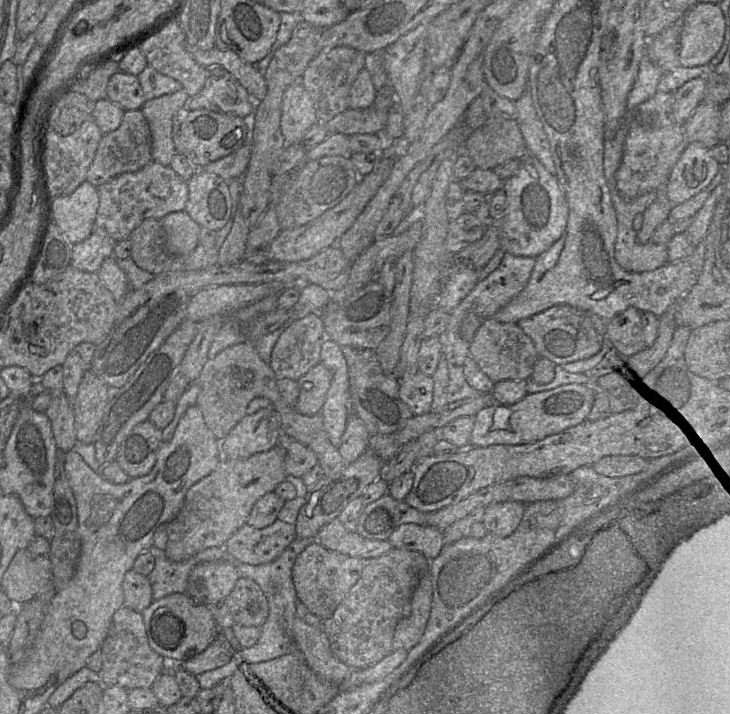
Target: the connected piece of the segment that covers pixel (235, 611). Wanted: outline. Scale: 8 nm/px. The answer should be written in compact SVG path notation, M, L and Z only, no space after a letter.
M239 578L223 603L233 622L242 626L261 628L269 616L269 604L264 592L250 579Z

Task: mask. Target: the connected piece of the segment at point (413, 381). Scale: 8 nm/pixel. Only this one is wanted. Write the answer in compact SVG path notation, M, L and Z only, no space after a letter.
M420 370L414 374L398 375L399 396L415 415L425 414L431 410L434 392L434 380Z

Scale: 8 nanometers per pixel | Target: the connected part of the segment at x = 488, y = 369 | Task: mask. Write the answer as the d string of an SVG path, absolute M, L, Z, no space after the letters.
M495 318L483 321L470 345L470 356L479 368L493 381L527 380L539 359L532 339L517 323L500 322Z

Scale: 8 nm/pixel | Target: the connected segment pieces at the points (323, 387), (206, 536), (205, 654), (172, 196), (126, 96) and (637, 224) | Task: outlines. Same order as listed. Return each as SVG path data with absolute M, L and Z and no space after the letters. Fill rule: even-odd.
M322 363L298 380L299 396L293 409L305 416L320 413L330 386L330 372Z
M282 446L255 453L245 459L220 461L216 469L187 492L181 511L167 525L166 557L183 561L212 547L225 547L232 535L247 523L253 505L290 475L285 471L287 451Z
M220 634L208 644L203 652L179 663L179 669L192 675L199 675L206 671L228 663L240 647L233 647L229 641Z
M150 162L135 172L126 172L97 187L99 206L94 231L104 231L115 241L128 239L130 233L146 219L160 220L164 216L185 211L188 183L172 168Z
M122 71L109 79L106 98L125 111L141 109L146 101L138 77Z
M665 184L660 185L655 192L656 199L643 214L637 214L633 221L633 228L637 231L637 240L642 244L650 242L654 230L668 218L673 206L676 206L669 201Z

